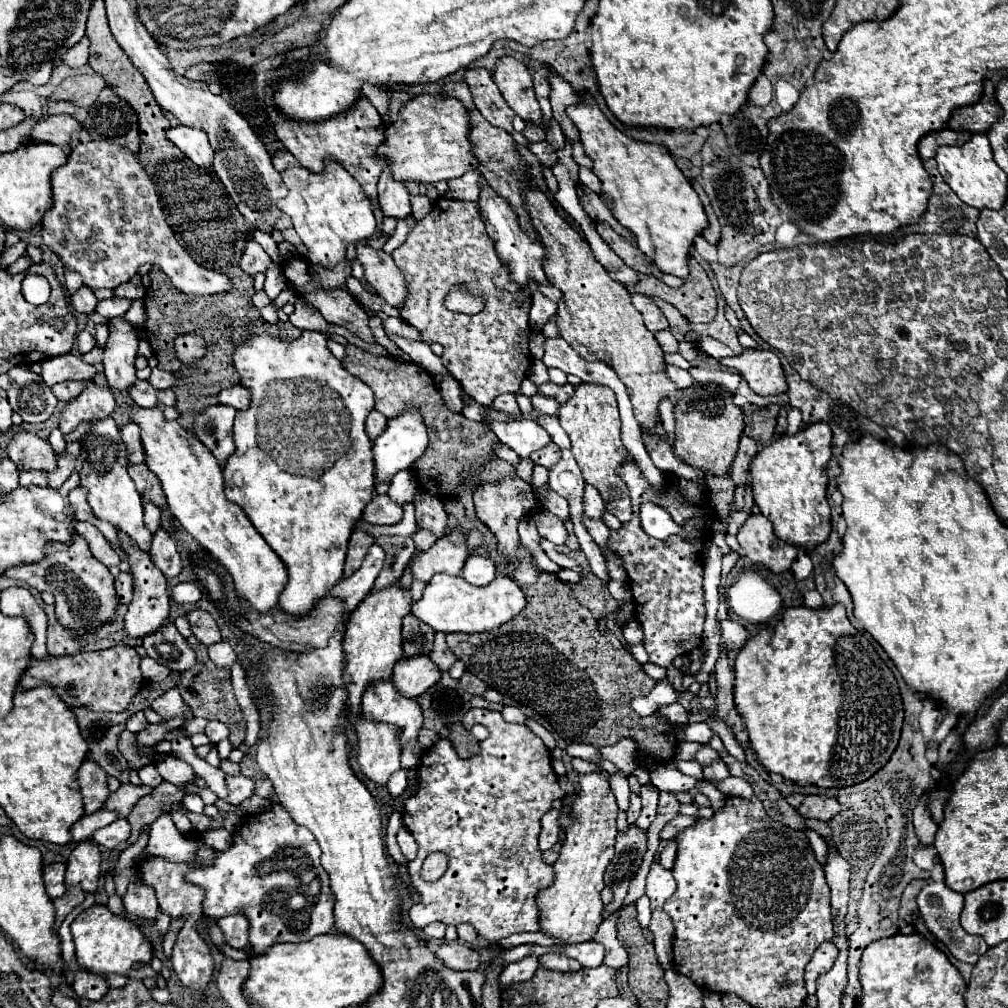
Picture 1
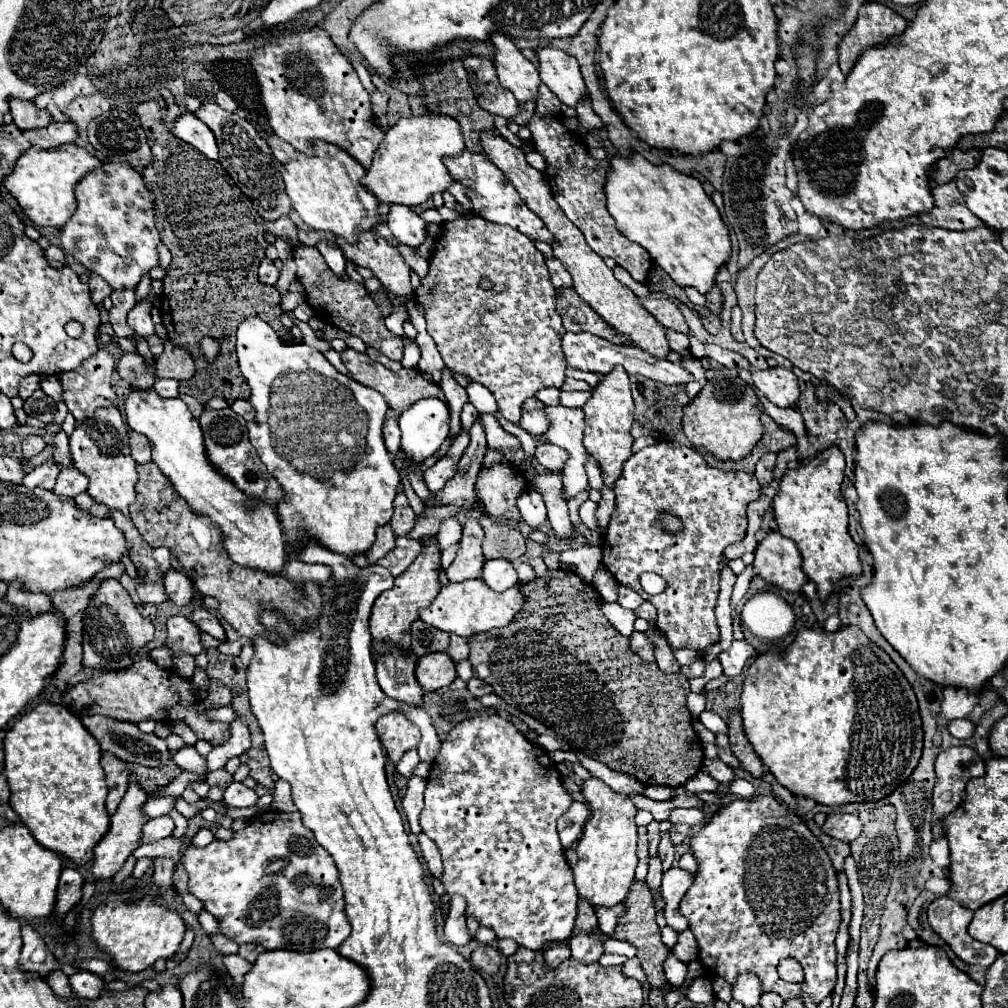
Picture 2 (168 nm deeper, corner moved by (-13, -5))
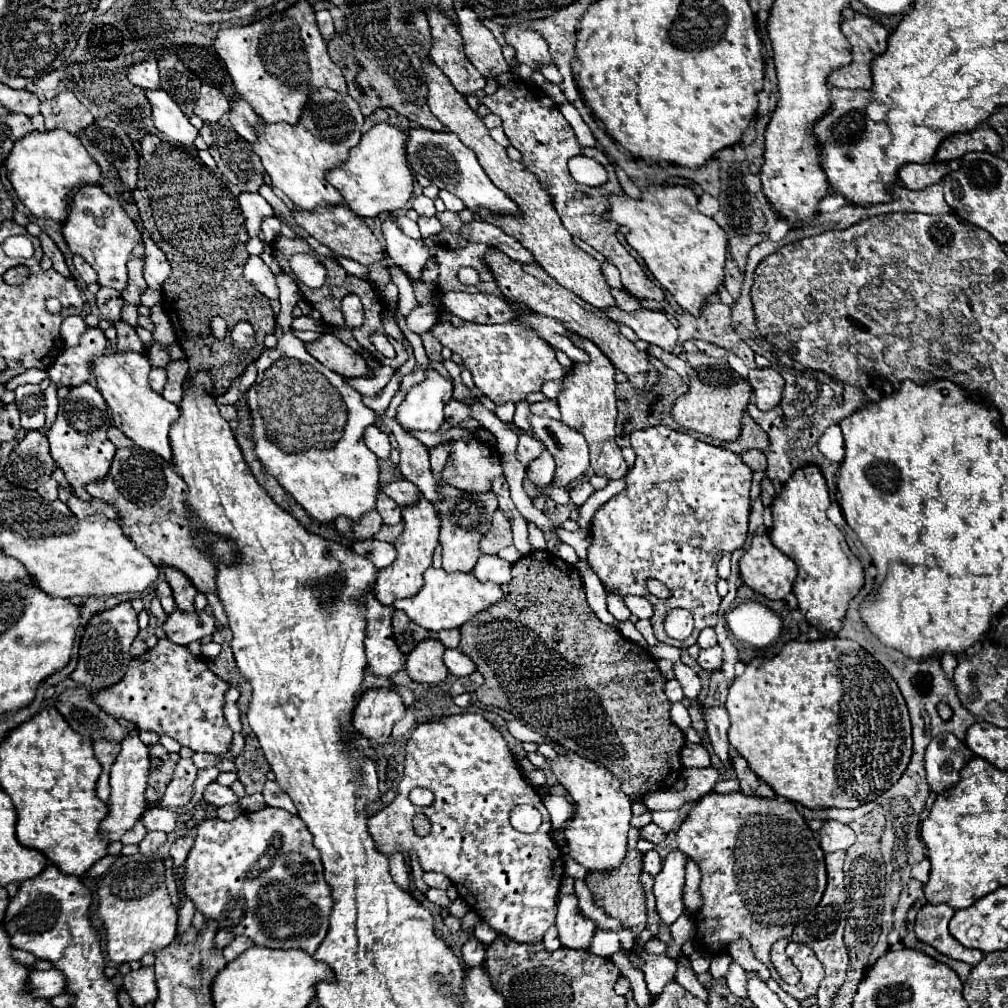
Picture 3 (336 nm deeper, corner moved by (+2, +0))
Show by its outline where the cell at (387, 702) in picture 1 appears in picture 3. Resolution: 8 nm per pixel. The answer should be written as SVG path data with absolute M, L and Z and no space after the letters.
M373 592L365 596L367 604L367 630L365 630L365 654L367 666L375 676L391 678L405 666L405 654L397 648L391 632L393 608L375 600Z

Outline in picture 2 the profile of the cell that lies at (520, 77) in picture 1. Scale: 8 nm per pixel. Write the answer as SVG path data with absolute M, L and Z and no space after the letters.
M492 33L490 43L494 45L494 67L502 87L510 89L518 101L536 99L540 87L538 69L524 59L516 45L502 33Z

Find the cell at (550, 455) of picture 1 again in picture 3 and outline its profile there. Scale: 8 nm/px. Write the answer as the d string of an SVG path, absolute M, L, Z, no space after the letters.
M521 434L515 456L517 456L517 460L519 460L521 464L529 464L531 460L539 458L539 456L543 454L543 450L545 450L545 446L543 446L537 438L527 436L527 434Z

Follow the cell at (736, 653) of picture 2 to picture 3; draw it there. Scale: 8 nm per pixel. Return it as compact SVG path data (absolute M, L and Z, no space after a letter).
M717 644L713 648L707 648L707 650L701 650L699 652L699 666L703 670L719 670L723 666L723 648Z

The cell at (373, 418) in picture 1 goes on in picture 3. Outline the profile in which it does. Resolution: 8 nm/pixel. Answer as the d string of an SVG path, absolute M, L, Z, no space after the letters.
M369 426L365 430L365 444L369 446L369 450L373 450L377 454L377 458L389 458L389 436L379 428L379 426Z

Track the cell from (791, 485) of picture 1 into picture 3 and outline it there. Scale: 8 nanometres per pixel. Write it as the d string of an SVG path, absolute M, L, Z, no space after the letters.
M817 464L801 466L771 502L773 528L769 534L771 542L797 564L793 592L807 622L821 628L823 634L835 634L841 628L849 600L863 586L863 566L849 550L839 528L827 518L829 506L831 498L821 468Z

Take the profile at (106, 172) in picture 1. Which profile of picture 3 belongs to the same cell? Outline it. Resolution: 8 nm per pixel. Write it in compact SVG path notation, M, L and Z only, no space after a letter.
M99 184L81 186L69 202L69 212L61 232L69 250L93 266L93 270L99 276L97 280L99 286L109 286L115 290L125 288L127 284L125 264L131 256L131 250L137 244L141 244L143 238L141 232L135 228L135 222L129 218L129 214L115 196L103 192Z

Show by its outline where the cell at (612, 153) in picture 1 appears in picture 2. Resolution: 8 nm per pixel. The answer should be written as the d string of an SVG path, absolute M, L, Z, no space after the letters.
M640 155L630 159L610 159L612 171L606 179L606 207L616 221L616 229L630 241L642 245L650 257L680 287L696 287L706 295L722 265L728 263L732 243L728 229L698 179L670 169L670 165L652 165Z

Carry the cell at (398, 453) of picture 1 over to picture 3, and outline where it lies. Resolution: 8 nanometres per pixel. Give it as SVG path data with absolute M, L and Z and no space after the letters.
M427 370L427 378L413 386L401 406L395 420L405 432L437 432L443 424L443 406L453 394L453 384L439 372Z

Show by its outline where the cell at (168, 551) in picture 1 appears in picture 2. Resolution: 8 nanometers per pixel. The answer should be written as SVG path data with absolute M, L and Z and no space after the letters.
M170 569L168 575L164 577L164 587L166 587L166 595L172 603L176 603L178 607L184 607L192 601L194 589L190 579L182 573L182 571L174 571Z

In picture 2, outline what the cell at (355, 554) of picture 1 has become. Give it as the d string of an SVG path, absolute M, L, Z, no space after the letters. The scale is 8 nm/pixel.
M390 525L378 527L378 531L376 531L376 541L374 541L374 545L366 551L368 563L376 563L380 557L384 557L388 551L392 551L392 549L394 549L394 541L396 541L396 535L394 535L394 531L392 531Z

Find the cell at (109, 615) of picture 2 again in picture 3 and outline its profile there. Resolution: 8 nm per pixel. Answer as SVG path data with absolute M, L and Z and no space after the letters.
M121 602L113 608L93 614L89 624L83 628L83 636L79 642L79 662L77 662L77 668L73 670L71 678L77 684L87 684L87 686L93 686L95 690L121 680L121 676L125 674L127 664L131 660L129 646L135 640L137 632L139 632L137 612L131 608L131 602Z

